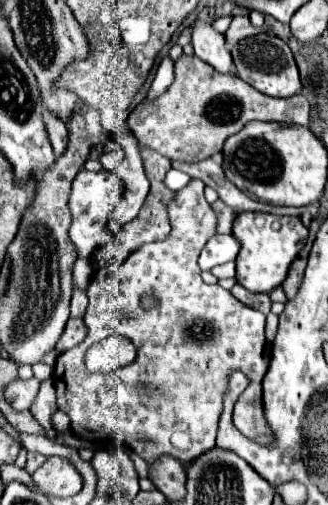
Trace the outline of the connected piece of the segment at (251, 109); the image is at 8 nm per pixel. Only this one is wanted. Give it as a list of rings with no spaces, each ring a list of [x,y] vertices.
[[[180,55],[174,65],[174,83],[156,99],[140,103],[128,115],[128,127],[134,137],[176,161],[202,161],[222,151],[224,141],[238,133],[248,121],[280,121],[310,125],[310,107],[304,95],[286,99],[268,97],[250,87],[236,75],[222,75],[196,55]]]

